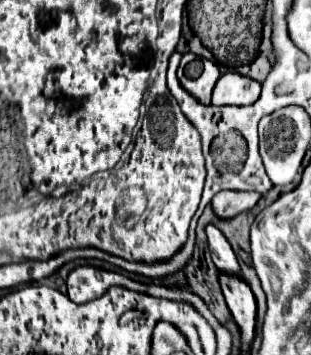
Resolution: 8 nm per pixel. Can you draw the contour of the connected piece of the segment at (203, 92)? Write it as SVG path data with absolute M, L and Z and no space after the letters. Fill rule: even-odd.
M202 60L202 74L198 78L192 80L182 74L178 80L186 92L190 92L194 98L198 98L198 102L210 104L210 96L212 96L218 76L220 76L218 66L212 60Z

